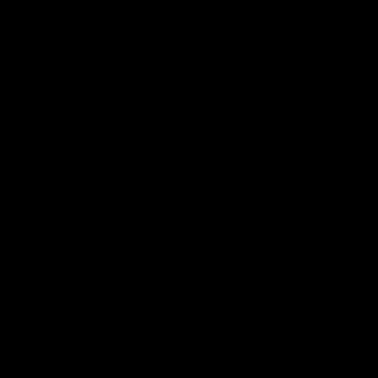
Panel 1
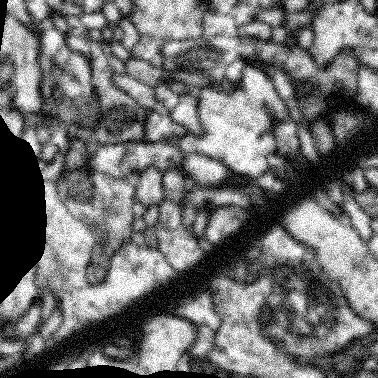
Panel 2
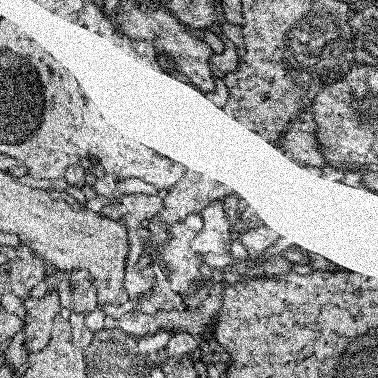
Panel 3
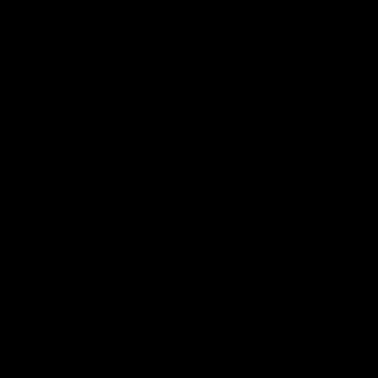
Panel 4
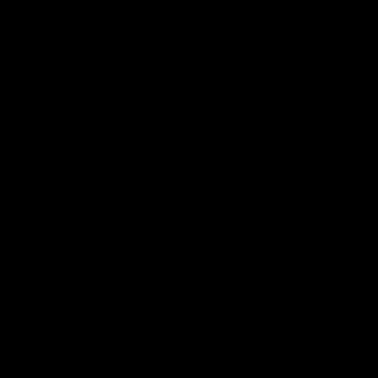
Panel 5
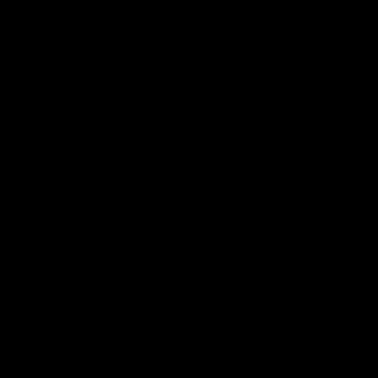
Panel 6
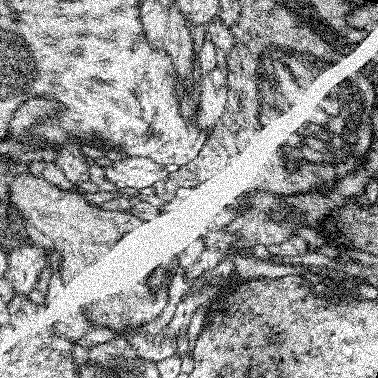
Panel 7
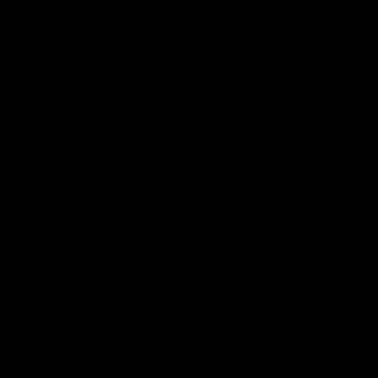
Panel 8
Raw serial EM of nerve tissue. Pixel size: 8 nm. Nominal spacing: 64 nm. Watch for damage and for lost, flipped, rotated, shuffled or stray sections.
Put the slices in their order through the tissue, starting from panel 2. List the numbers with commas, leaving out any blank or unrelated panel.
2, 7, 3

